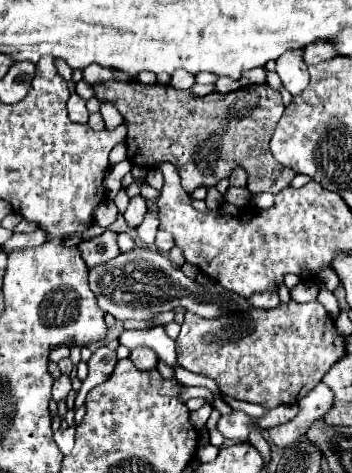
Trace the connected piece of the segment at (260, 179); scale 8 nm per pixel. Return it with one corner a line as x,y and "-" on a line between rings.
106,81
100,85
94,85
94,95
100,103
112,103
126,119
128,135
126,135
126,147
128,147
128,159
132,165
154,169
160,163
168,161
172,163
182,179
182,187
186,193
192,193
196,187
212,189
218,185
218,181
228,179
236,167
244,167
248,175
246,187
250,193
272,193
276,195
284,187
290,185
294,179
294,171
286,169
284,165
278,165
268,149
268,141
276,129
276,123
282,117
284,105
282,95
268,85
250,85
246,89
238,89
234,93
210,93
204,97
196,97
192,89
178,91
172,85
144,85
140,81

